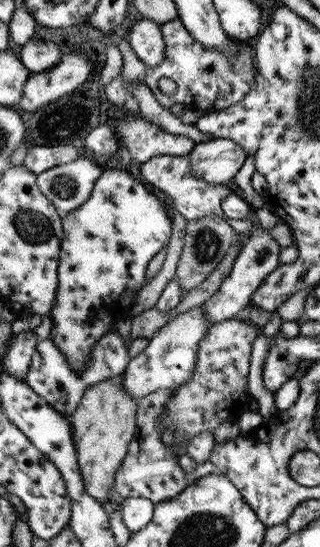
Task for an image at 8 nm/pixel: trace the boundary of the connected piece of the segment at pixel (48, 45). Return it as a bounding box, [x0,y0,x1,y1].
[19,36,61,74]

